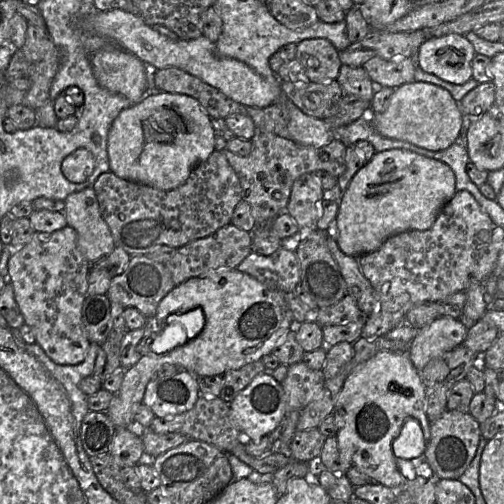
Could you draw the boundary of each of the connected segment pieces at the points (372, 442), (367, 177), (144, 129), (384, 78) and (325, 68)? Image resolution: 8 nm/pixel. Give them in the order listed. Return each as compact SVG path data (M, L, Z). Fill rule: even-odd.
M381 351L365 362L356 366L345 380L339 393L333 411L337 432L336 438L342 453L347 455L354 467L367 474L373 482L389 488L403 487L407 479L398 468L397 458L393 453L392 444L399 434L404 422L412 417L419 421L424 440L430 439L430 424L425 412L425 391L421 382L419 371L414 367L407 352ZM390 384L398 384L397 393L390 388Z
M405 149L376 152L342 192L335 218L336 242L343 253L357 258L378 250L388 238L396 234L428 230L456 192L455 174L447 164Z
M165 92L146 94L136 104L123 109L111 124L107 139L109 171L130 182L172 190L183 185L194 168L215 151L215 138L210 116L194 98Z
M373 57L362 66L376 87L397 88L414 82L417 63L415 57L386 60Z
M324 38L306 39L297 44L296 57L313 83L336 80L342 63L339 51Z

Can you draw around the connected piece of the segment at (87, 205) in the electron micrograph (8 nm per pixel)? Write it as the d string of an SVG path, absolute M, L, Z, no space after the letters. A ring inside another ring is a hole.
M87 187L81 191L69 194L64 203L63 214L66 218L67 226L70 226L77 232L78 246L86 259L92 262L101 256L109 256L116 245L109 227L101 215L93 187Z

